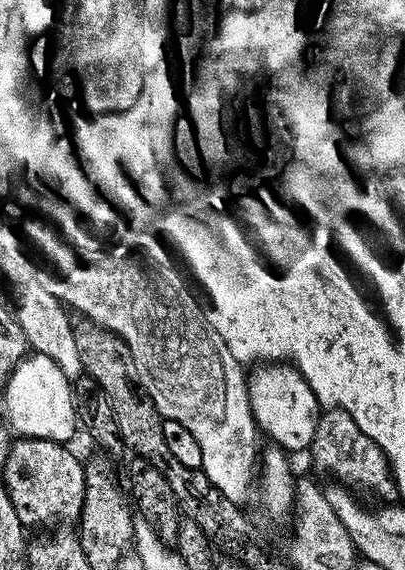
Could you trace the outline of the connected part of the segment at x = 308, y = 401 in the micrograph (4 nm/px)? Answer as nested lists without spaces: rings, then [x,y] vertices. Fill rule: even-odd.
[[[257,370],[247,378],[249,408],[258,431],[286,452],[308,451],[312,447],[319,417],[317,398],[311,388],[304,380],[296,381],[285,382],[284,376],[277,370]]]

